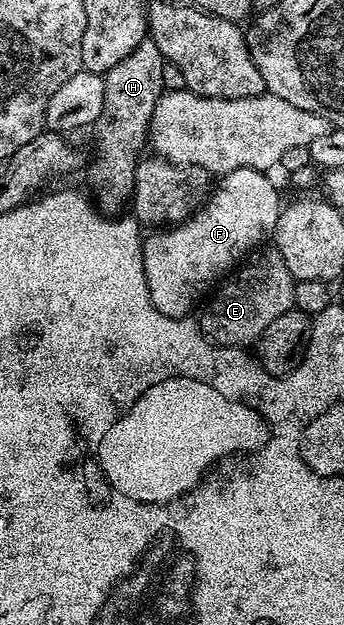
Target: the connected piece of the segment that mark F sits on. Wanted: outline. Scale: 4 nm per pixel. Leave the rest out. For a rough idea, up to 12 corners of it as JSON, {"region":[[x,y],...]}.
{"region":[[267,172],[217,180],[189,219],[143,238],[152,305],[189,316],[273,236]]}

